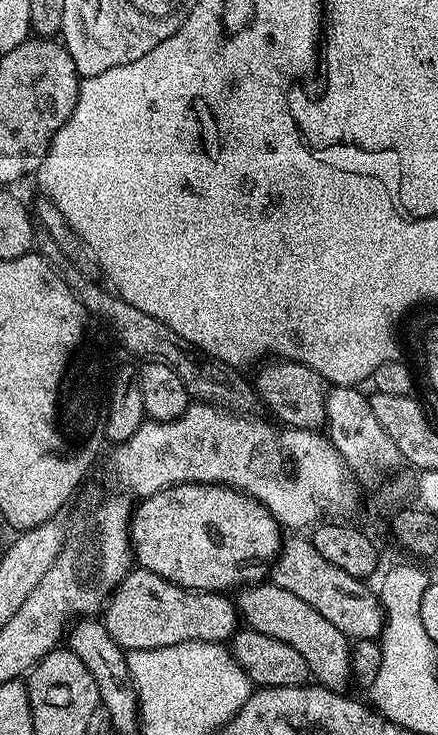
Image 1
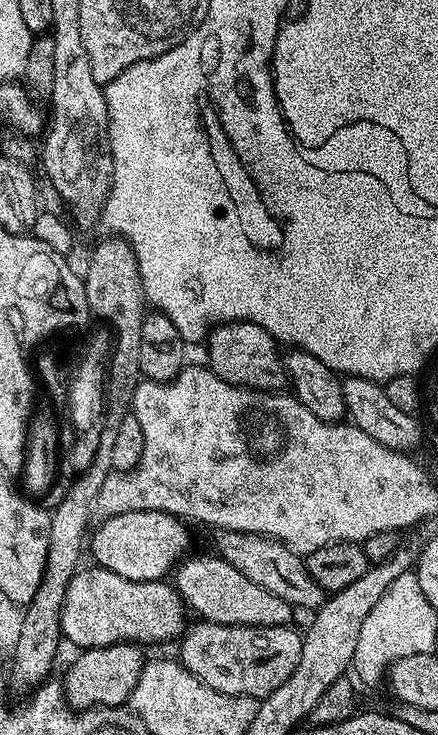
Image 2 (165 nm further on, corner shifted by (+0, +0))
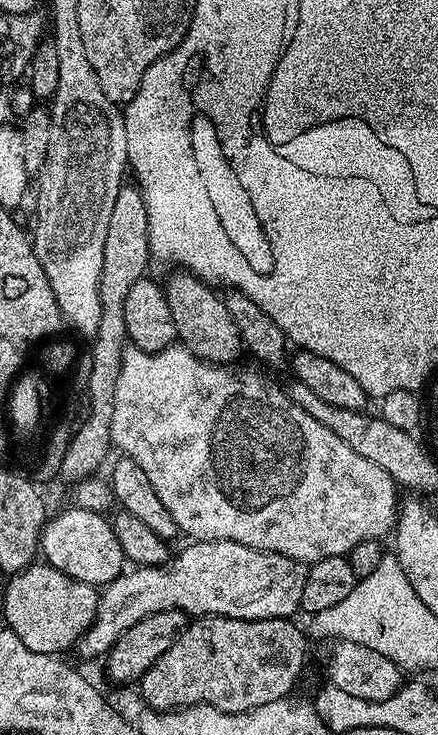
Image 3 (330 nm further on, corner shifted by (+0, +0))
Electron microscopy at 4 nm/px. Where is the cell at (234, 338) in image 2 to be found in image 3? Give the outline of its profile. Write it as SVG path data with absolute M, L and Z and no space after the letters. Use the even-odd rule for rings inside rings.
M180 270L175 274L177 276L170 277L163 289L166 302L170 302L170 315L174 317L176 340L208 364L235 365L235 360L244 352L244 344L240 340L238 326L234 326L234 321L230 319L230 310L226 310L217 289L187 270Z

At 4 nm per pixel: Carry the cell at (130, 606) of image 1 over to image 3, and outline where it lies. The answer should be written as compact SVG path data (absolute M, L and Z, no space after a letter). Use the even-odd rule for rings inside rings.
M33 562L15 573L4 588L4 620L7 631L22 638L22 646L38 654L64 654L80 641L80 635L92 625L96 617L98 592L70 574L62 574L46 562Z

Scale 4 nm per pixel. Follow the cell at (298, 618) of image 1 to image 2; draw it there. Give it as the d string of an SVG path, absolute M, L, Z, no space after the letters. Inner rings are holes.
M216 554L210 556L189 555L180 561L174 569L174 587L176 593L184 599L185 605L197 612L200 620L209 620L215 624L230 626L282 626L291 625L294 608L277 594L264 590L246 578Z

